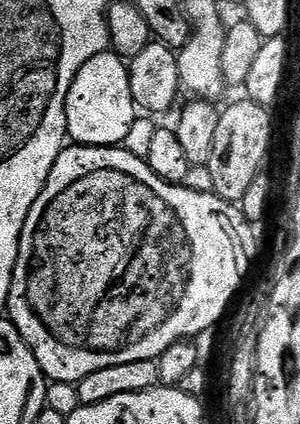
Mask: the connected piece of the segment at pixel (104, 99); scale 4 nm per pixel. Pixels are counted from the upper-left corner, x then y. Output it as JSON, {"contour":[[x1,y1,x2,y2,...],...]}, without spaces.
{"contour":[[111,51,94,55,94,59,80,68,66,95,68,137,75,144,116,147,124,142,126,135,130,135,138,110,130,91,128,70,125,58]]}

